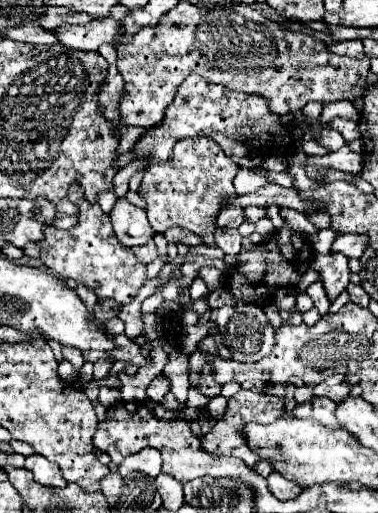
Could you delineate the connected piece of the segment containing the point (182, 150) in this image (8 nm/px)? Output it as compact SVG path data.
M194 137L178 141L170 161L152 163L144 169L140 191L144 191L142 197L148 205L146 213L150 227L156 233L164 233L168 227L184 227L192 233L198 233L204 245L214 245L214 219L222 209L222 199L236 195L232 187L236 171L238 165L224 155L220 145L212 139Z

